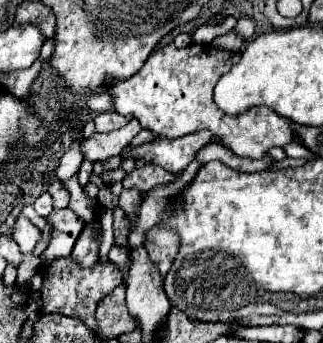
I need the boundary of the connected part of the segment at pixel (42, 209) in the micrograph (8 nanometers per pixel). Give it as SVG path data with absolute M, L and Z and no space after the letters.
M44 193L33 204L35 211L42 217L47 217L53 210L52 198L49 193Z

